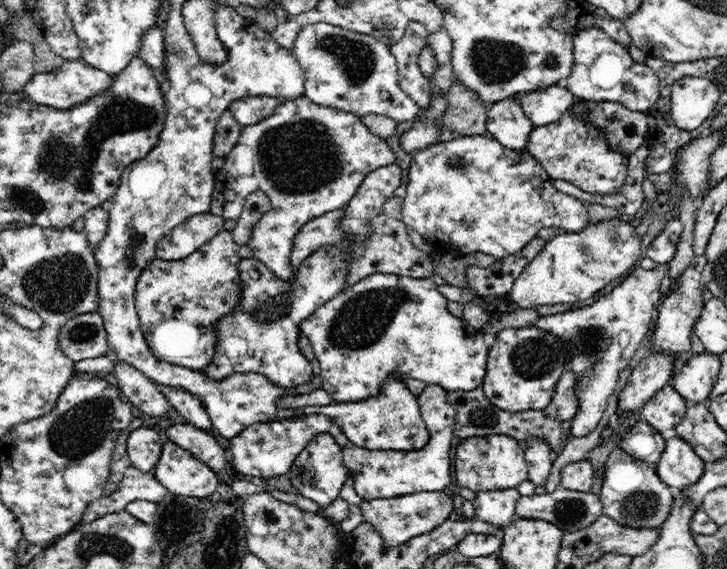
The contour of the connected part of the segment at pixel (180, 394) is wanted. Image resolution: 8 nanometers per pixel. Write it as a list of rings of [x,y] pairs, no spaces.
[[[157,383],[157,387],[165,395],[172,408],[180,412],[187,423],[218,437],[217,431],[213,430],[213,423],[210,422],[208,410],[205,409],[205,403],[198,397],[184,389],[175,389],[160,383]]]

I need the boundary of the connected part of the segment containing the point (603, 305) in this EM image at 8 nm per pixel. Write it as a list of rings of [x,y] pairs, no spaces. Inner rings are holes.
[[[668,262],[660,263],[650,271],[639,266],[619,281],[610,293],[600,297],[592,305],[539,316],[531,325],[572,341],[572,358],[566,366],[566,373],[576,371],[582,375],[582,380],[578,384],[580,409],[571,418],[571,436],[586,436],[602,420],[608,400],[620,380],[620,374],[628,368],[630,358],[634,356],[650,328],[656,303],[662,294],[660,286],[667,280]]]

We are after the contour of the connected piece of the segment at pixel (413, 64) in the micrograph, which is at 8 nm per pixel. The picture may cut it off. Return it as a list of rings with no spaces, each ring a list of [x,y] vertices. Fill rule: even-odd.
[[[414,21],[405,28],[402,40],[390,49],[397,61],[400,89],[422,109],[428,108],[432,101],[430,80],[422,75],[418,67],[422,48],[428,45],[426,27]]]

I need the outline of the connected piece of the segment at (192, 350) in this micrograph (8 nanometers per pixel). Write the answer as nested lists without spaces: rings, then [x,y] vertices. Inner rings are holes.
[[[222,230],[220,234],[214,235],[205,242],[196,252],[189,254],[180,260],[162,260],[154,258],[148,262],[141,276],[137,278],[135,303],[137,306],[139,324],[143,330],[145,339],[152,352],[158,356],[160,361],[166,361],[172,365],[182,368],[202,371],[214,358],[218,333],[216,325],[220,320],[230,315],[231,311],[238,306],[239,300],[239,274],[238,255],[241,246],[231,236],[230,231]],[[176,314],[176,318],[174,318]],[[168,320],[180,320],[182,326],[192,324],[198,328],[198,334],[192,334],[190,344],[180,346],[180,354],[184,356],[166,356],[160,352],[158,340],[150,336],[150,324],[154,322],[168,322]]]

